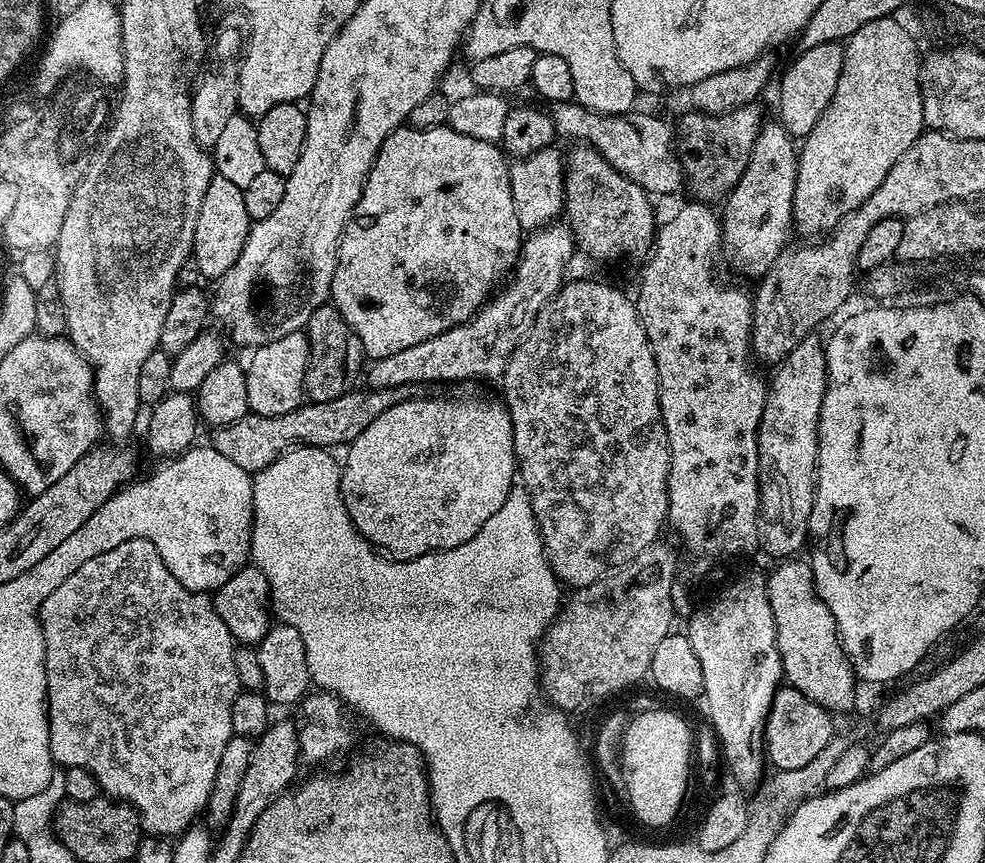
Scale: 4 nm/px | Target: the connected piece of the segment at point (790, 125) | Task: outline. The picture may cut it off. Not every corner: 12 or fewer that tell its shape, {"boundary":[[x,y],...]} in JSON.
{"boundary":[[839,43],[804,48],[780,80],[778,123],[808,136],[842,74]]}

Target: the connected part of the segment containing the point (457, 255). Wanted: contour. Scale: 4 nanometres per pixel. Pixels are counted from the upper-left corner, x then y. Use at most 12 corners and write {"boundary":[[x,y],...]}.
{"boundary":[[384,139],[331,305],[378,361],[465,324],[522,229],[496,144]]}

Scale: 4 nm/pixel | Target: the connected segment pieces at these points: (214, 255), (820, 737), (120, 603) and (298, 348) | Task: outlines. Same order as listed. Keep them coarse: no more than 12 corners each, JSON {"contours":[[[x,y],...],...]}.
{"contours":[[[213,175],[191,259],[211,282],[238,262],[253,221],[244,190]],[[781,686],[764,727],[773,769],[814,762],[833,713]],[[154,542],[40,607],[53,765],[176,838],[242,690]],[[286,334],[246,360],[254,416],[305,403],[308,338]]]}

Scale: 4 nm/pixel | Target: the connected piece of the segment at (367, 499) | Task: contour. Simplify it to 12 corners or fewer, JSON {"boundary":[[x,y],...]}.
{"boundary":[[424,394],[347,445],[393,560],[470,542],[518,476],[499,399]]}

